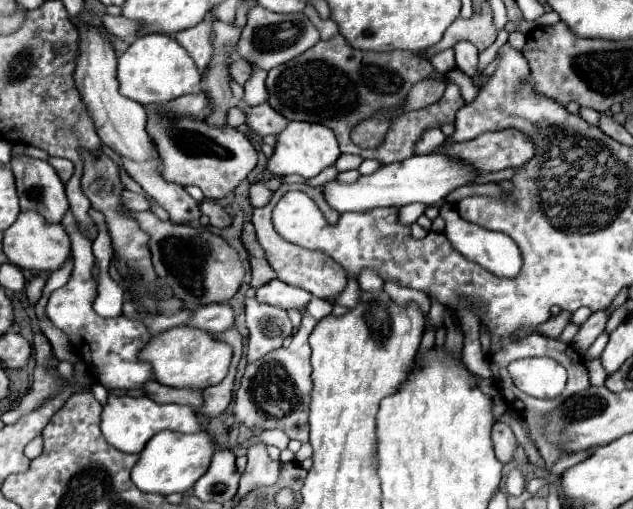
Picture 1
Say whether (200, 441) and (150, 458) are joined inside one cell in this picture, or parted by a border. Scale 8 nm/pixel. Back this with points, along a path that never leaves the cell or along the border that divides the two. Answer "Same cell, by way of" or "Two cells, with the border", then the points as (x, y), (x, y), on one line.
Same cell, by way of (164, 459)

